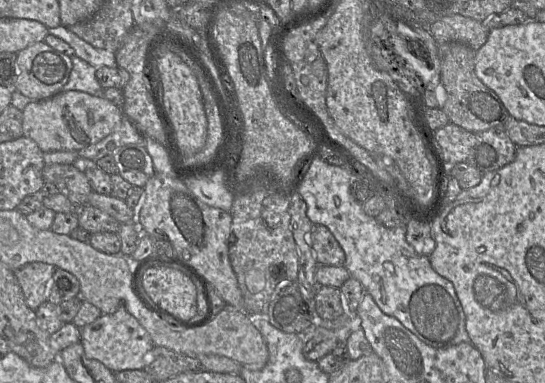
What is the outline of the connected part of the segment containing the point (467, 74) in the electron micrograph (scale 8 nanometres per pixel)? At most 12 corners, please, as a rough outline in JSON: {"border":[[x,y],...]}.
{"border":[[439,44],[451,123],[478,133],[512,118],[475,73],[476,50]]}

